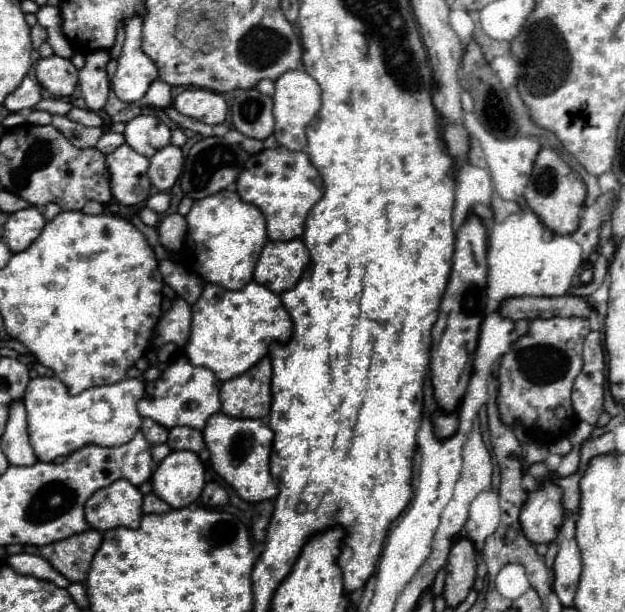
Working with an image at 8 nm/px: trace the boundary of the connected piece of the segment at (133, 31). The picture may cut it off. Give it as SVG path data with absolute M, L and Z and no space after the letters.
M133 17L125 25L125 45L111 85L113 93L125 103L143 99L149 85L159 77L157 65L141 49L141 25L141 17Z

